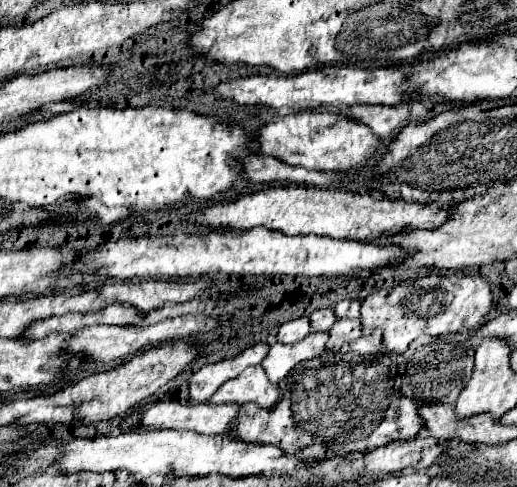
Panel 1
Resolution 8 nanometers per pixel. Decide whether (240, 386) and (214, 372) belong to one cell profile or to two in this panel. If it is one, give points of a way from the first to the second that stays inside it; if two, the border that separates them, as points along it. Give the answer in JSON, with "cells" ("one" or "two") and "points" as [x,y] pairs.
{"cells":"two","points":[[210,402],[213,393],[216,393],[223,383],[238,377],[245,369],[261,364]]}

